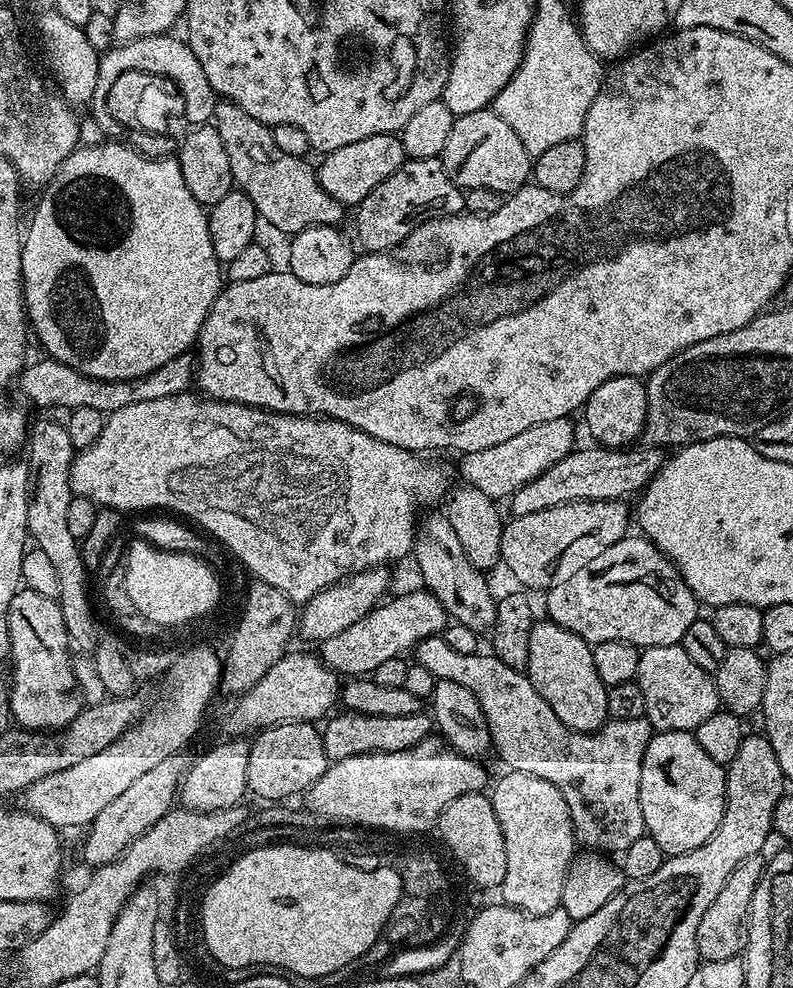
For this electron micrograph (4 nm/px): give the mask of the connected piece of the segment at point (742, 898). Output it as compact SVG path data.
M758 855L746 858L738 866L734 866L734 874L726 878L726 886L722 886L718 898L714 898L706 914L702 914L702 922L698 922L698 950L701 961L725 960L743 953L748 942L750 902L754 902L754 890L758 890L765 863L765 857Z

